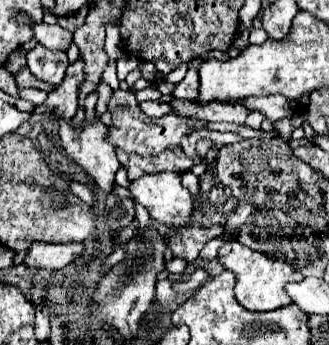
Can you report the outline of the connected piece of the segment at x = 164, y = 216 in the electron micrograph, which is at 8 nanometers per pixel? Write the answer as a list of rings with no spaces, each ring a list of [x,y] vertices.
[[[146,174],[132,180],[128,190],[154,220],[166,226],[184,226],[192,212],[192,196],[180,184],[180,174]]]

